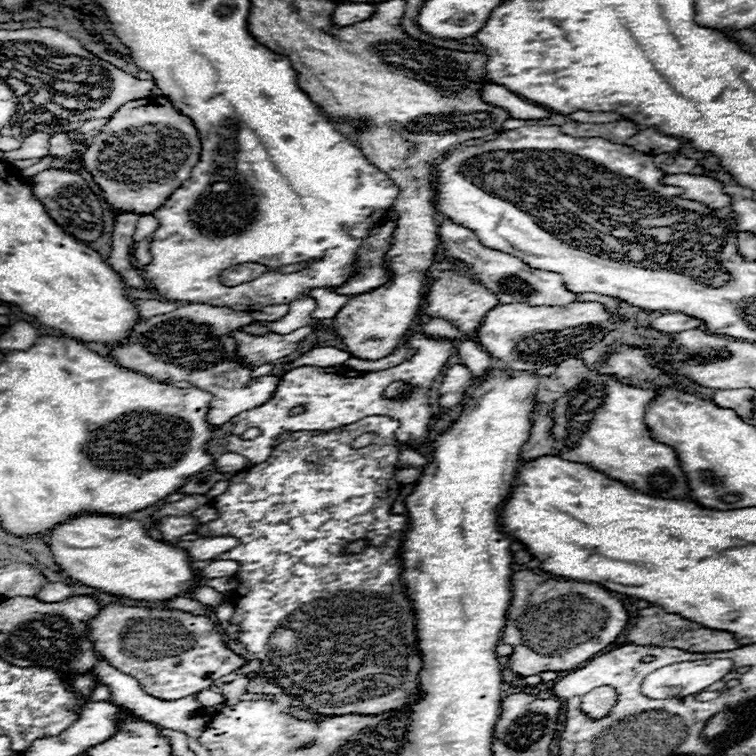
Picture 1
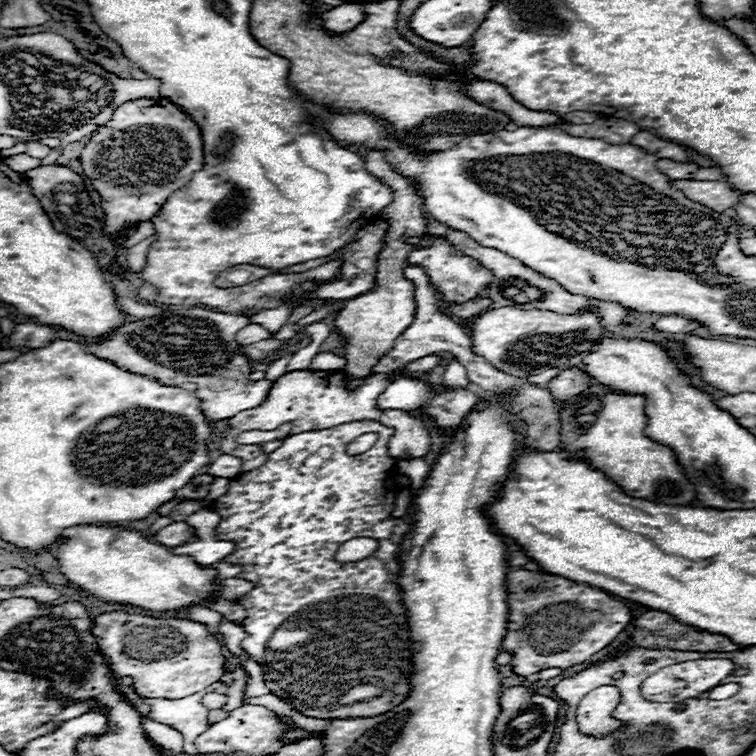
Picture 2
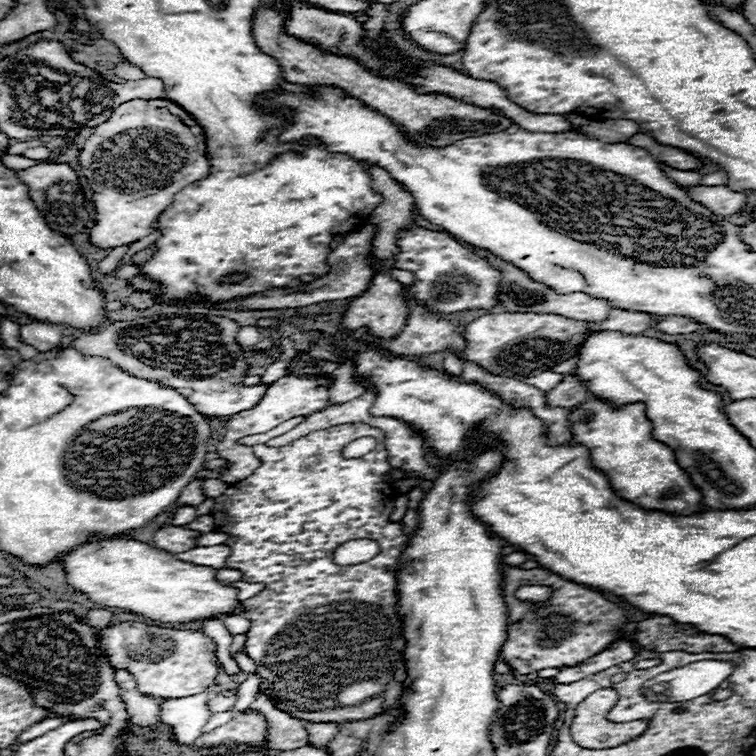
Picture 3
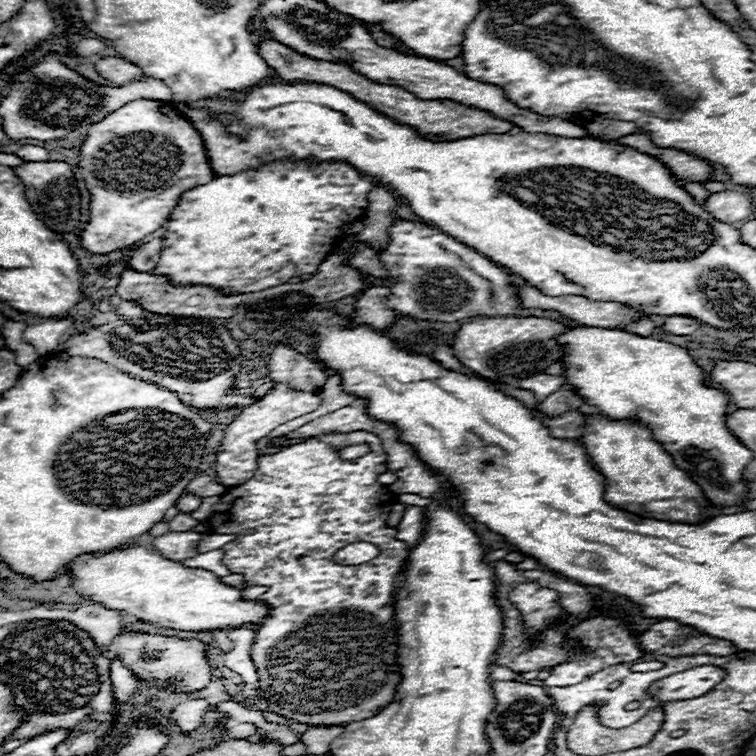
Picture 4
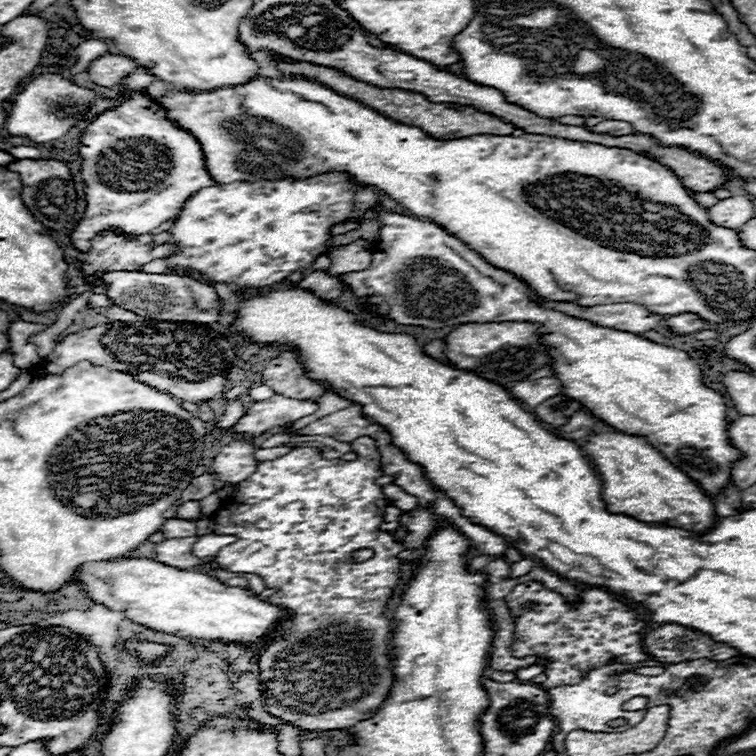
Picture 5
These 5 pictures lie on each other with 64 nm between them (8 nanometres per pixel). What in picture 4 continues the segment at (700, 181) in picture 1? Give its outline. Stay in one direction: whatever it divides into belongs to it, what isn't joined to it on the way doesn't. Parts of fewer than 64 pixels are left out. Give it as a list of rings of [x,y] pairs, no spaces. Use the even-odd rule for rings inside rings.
[[[722,192],[722,194],[712,194],[704,204],[704,210],[708,210],[716,220],[734,224],[740,220],[748,220],[754,212],[754,206],[746,194],[740,192]]]

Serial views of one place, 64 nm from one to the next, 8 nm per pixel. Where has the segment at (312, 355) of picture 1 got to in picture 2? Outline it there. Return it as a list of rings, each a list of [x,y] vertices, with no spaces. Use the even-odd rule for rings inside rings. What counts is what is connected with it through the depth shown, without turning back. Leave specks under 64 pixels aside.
[[[322,352],[322,354],[316,354],[314,360],[312,360],[309,369],[311,370],[340,370],[342,366],[346,364],[344,358],[340,356],[334,356],[330,352]]]

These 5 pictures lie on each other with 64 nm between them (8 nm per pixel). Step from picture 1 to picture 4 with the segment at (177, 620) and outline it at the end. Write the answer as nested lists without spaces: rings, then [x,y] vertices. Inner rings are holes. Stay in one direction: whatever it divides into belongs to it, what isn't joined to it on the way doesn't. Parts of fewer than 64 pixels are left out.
[[[128,632],[128,634],[120,634],[118,638],[114,638],[112,650],[118,654],[120,662],[124,662],[132,672],[144,678],[174,680],[178,682],[178,688],[184,692],[202,690],[210,680],[204,644],[198,640],[178,640],[178,638],[168,638],[164,634]]]

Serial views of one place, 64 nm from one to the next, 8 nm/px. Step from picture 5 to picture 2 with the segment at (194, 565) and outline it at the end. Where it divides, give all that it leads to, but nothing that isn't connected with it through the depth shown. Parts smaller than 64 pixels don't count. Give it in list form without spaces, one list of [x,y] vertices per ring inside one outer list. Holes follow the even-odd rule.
[[[172,522],[156,532],[154,542],[162,544],[166,548],[176,548],[176,546],[190,542],[192,536],[194,536],[194,528],[190,528],[186,522]]]

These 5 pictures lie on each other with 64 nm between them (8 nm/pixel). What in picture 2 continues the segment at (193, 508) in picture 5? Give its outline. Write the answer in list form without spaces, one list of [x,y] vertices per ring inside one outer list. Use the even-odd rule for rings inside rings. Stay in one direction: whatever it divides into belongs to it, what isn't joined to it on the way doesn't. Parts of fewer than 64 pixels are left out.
[[[200,474],[196,478],[192,478],[182,490],[178,490],[176,498],[182,502],[182,500],[204,500],[206,494],[208,494],[208,488],[210,488],[210,482],[214,480],[214,476],[210,474]]]

